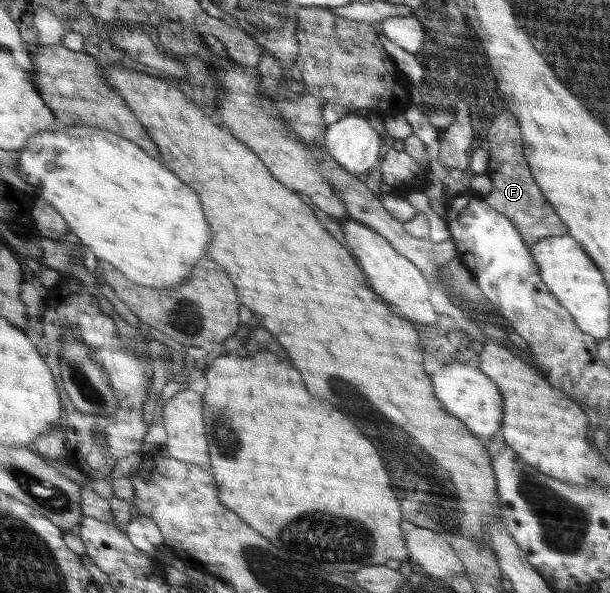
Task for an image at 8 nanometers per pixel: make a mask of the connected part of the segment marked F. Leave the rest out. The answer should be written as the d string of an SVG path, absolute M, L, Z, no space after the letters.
M507 109L492 121L488 129L489 163L485 175L493 182L492 190L482 200L499 213L508 217L524 242L533 246L545 237L562 236L567 227L555 213L554 207L546 200L535 184L531 170L524 156L523 138L518 119Z

